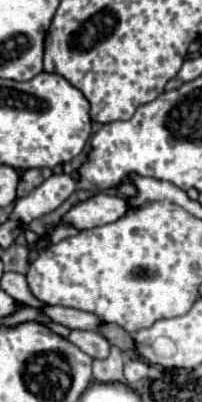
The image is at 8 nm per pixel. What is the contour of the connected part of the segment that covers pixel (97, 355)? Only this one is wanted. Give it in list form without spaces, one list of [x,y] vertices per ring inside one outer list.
[[[71,331],[67,337],[71,343],[75,343],[81,351],[91,355],[93,359],[105,359],[109,355],[111,343],[97,331]]]

